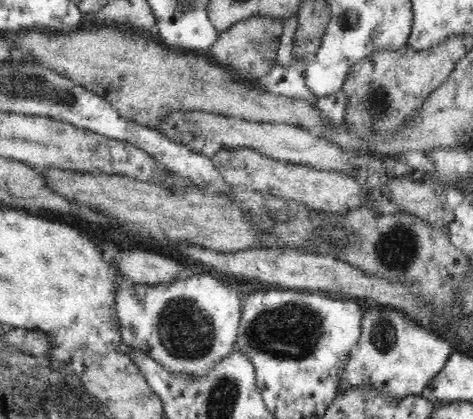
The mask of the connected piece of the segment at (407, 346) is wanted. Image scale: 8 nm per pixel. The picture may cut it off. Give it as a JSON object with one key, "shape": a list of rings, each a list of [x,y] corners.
{"shape":[[[380,306],[363,312],[361,338],[351,351],[350,360],[340,376],[338,391],[348,385],[372,385],[390,397],[422,395],[426,384],[436,378],[452,354],[452,346],[438,338],[438,332],[430,330],[400,315],[398,310]]]}

